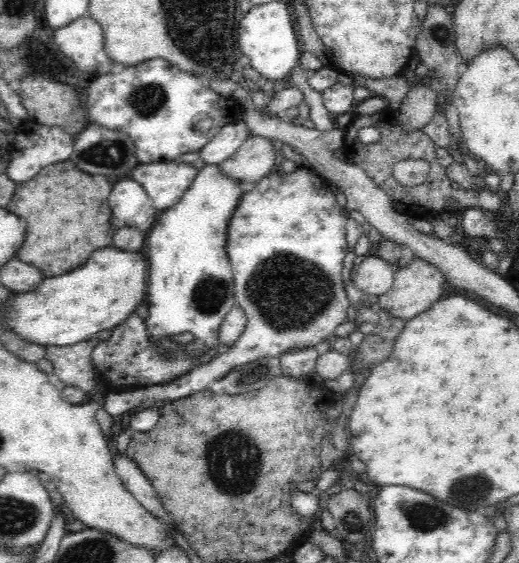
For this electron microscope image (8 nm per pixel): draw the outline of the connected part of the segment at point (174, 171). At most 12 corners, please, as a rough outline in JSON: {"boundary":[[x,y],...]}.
{"boundary":[[182,161],[138,164],[130,175],[156,210],[178,204],[198,168]]}

